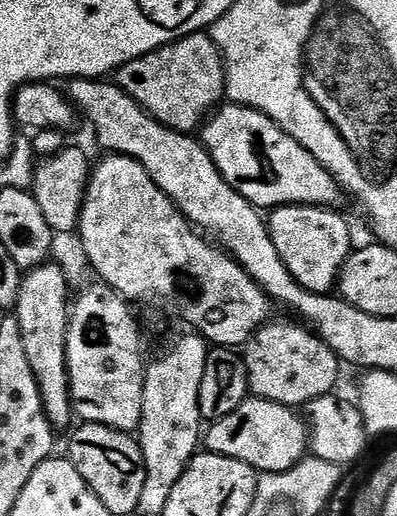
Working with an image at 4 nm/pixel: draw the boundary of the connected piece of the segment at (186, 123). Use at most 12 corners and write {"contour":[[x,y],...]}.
{"contour":[[209,33],[126,63],[115,79],[148,115],[196,132],[226,98]]}

